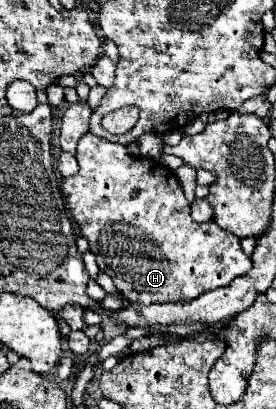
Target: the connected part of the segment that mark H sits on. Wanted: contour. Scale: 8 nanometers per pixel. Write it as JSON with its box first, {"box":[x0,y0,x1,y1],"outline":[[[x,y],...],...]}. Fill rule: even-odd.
{"box":[62,133,252,305],"outline":[[[86,133],[78,141],[76,159],[80,171],[62,179],[62,195],[66,197],[68,211],[76,221],[80,235],[88,239],[90,251],[96,255],[100,271],[112,277],[116,289],[130,303],[150,305],[160,301],[192,301],[200,293],[230,285],[234,277],[244,275],[252,267],[252,261],[242,251],[238,237],[232,237],[232,233],[220,229],[214,221],[192,221],[182,185],[174,171],[170,171],[162,161],[148,161],[144,157],[130,155],[124,145],[110,143],[92,133]]]}

